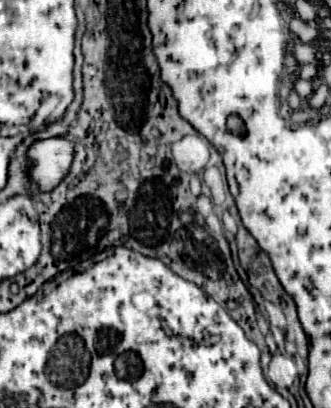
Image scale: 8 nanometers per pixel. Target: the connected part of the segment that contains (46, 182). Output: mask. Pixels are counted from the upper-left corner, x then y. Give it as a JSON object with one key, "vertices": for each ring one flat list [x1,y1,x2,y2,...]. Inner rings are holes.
{"vertices":[[48,138,34,142,28,156,34,166,28,172,40,190,52,190,72,164,72,142,66,138]]}

